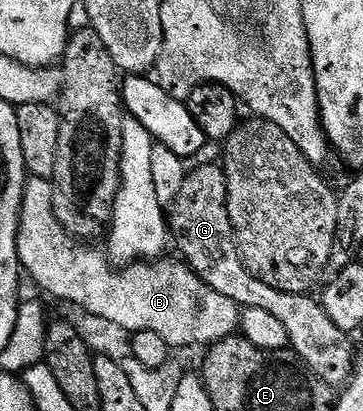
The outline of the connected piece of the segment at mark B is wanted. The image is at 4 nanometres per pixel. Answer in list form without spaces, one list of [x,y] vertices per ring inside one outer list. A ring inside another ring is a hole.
[[[30,177],[18,224],[18,263],[48,296],[91,313],[91,318],[110,319],[131,335],[156,331],[171,347],[209,347],[239,332],[239,302],[225,292],[209,289],[185,260],[134,263],[114,273],[107,254],[86,245],[66,233],[56,219],[53,184],[44,177]]]

